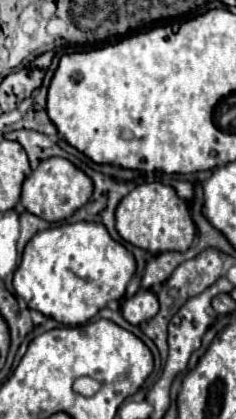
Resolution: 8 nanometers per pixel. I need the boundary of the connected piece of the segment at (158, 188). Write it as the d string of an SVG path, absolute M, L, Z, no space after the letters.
M161 182L135 186L117 206L117 232L125 242L139 246L151 254L167 250L187 250L195 238L195 224L191 220L185 200L181 200L173 186Z

